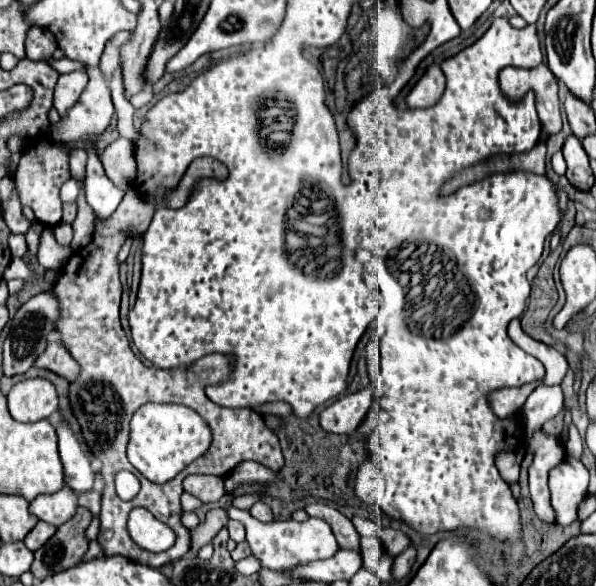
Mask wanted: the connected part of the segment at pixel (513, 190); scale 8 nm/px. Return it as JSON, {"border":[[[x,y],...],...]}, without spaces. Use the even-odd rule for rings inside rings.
{"border":[[[494,19],[492,27],[466,51],[460,51],[456,57],[450,57],[442,63],[442,71],[448,77],[446,79],[446,93],[442,95],[442,101],[430,109],[407,109],[400,110],[392,103],[382,103],[382,99],[378,99],[378,95],[370,93],[364,99],[360,99],[358,103],[354,103],[354,107],[348,113],[348,127],[356,137],[356,149],[350,155],[348,161],[348,173],[352,177],[350,181],[350,215],[354,215],[354,219],[358,219],[358,223],[362,223],[362,227],[370,227],[370,231],[374,231],[374,235],[370,235],[370,239],[374,239],[374,245],[388,245],[388,249],[396,249],[402,243],[436,243],[442,251],[446,251],[446,255],[450,255],[452,259],[456,259],[454,271],[450,271],[450,275],[446,275],[446,283],[442,283],[442,287],[438,287],[438,291],[434,291],[434,295],[430,295],[430,299],[422,299],[422,307],[414,309],[414,311],[398,311],[392,317],[388,317],[384,321],[386,331],[380,337],[380,363],[382,363],[382,383],[384,383],[384,397],[380,401],[382,411],[380,411],[380,419],[378,419],[378,427],[374,431],[374,435],[370,437],[370,453],[372,457],[380,463],[380,469],[384,473],[386,479],[386,497],[384,497],[384,505],[382,511],[390,517],[402,519],[406,523],[410,523],[416,531],[420,533],[436,533],[436,531],[455,532],[456,534],[467,534],[471,530],[475,535],[487,534],[495,541],[496,549],[502,552],[503,558],[508,564],[520,562],[520,557],[524,555],[524,547],[520,541],[520,513],[518,513],[518,505],[516,499],[508,487],[508,483],[500,477],[496,465],[494,465],[494,455],[500,449],[506,447],[522,447],[522,427],[518,427],[518,419],[490,419],[490,393],[502,387],[520,387],[524,383],[532,383],[536,379],[540,379],[544,375],[544,367],[540,365],[538,359],[534,359],[532,355],[524,353],[506,333],[508,323],[516,317],[522,317],[522,313],[528,307],[528,297],[530,297],[530,283],[526,279],[526,271],[530,267],[534,267],[542,255],[542,247],[546,237],[556,229],[558,221],[560,221],[560,211],[558,211],[558,203],[556,203],[556,193],[554,187],[550,183],[548,177],[530,173],[530,171],[498,171],[498,173],[490,173],[484,179],[464,185],[460,189],[450,193],[450,195],[440,195],[440,189],[444,183],[448,183],[452,179],[452,173],[474,167],[478,163],[486,163],[490,157],[494,155],[516,155],[516,153],[526,153],[530,151],[538,141],[540,141],[540,120],[534,107],[534,91],[530,91],[524,97],[524,103],[510,103],[508,99],[504,99],[504,103],[498,107],[494,107],[494,101],[500,101],[500,97],[504,97],[498,91],[498,73],[512,65],[512,67],[524,67],[524,69],[534,69],[542,63],[542,47],[540,37],[537,35],[536,24],[529,24],[524,29],[514,29],[508,19]]]}

